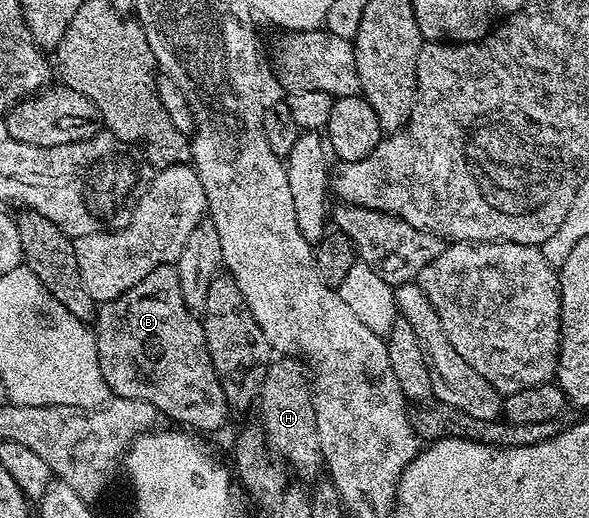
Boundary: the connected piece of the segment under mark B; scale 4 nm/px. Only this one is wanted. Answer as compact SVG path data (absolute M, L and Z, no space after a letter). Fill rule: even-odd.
M177 266L152 269L152 273L144 277L144 281L132 285L132 289L128 289L120 297L101 304L96 311L96 338L100 373L111 396L148 401L148 405L155 407L165 418L167 415L168 418L175 419L178 422L175 424L194 433L218 431L225 425L226 418L231 418L232 412L224 397L224 389L220 389L220 381L208 353L202 320L188 309L188 305L184 305Z

